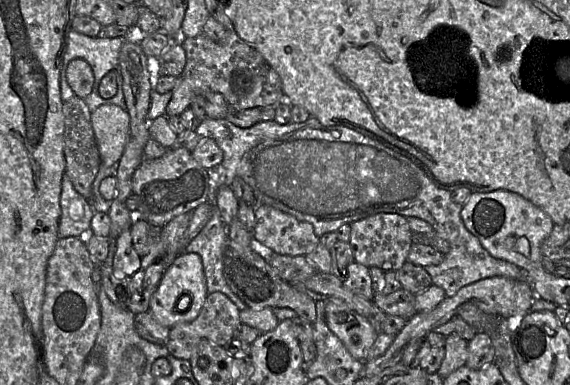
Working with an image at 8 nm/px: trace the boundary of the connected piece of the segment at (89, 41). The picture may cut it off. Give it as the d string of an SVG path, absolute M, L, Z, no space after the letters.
M71 30L68 34L66 49L60 71L60 93L63 101L75 96L66 79L68 63L75 59L84 59L92 68L94 86L99 86L102 78L111 70L118 69L119 53L129 37L108 38L89 37Z

